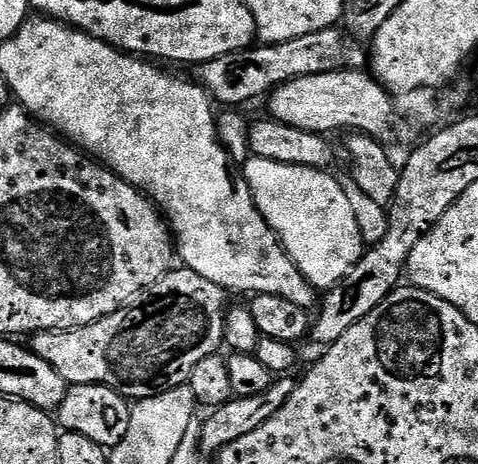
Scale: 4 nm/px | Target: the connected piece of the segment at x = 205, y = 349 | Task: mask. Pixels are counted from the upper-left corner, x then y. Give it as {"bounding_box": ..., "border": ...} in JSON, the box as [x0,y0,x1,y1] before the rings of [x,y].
{"bounding_box":[29,266,229,401],"border":[[[179,266],[166,272],[153,286],[149,286],[143,292],[138,292],[129,303],[122,304],[113,314],[109,314],[84,328],[70,328],[68,332],[34,333],[30,337],[29,347],[32,352],[37,354],[37,358],[45,358],[45,362],[49,362],[49,366],[53,366],[53,370],[57,370],[57,374],[61,374],[61,378],[65,378],[68,386],[73,384],[104,384],[112,388],[114,392],[119,392],[122,396],[127,397],[128,401],[144,400],[150,396],[156,396],[159,392],[188,383],[193,374],[193,366],[197,366],[197,362],[201,362],[201,358],[209,358],[220,351],[219,348],[223,344],[223,317],[226,316],[229,307],[227,299],[229,299],[228,293],[221,286],[209,282],[209,278],[201,278],[201,274],[197,274],[191,268]]]}

